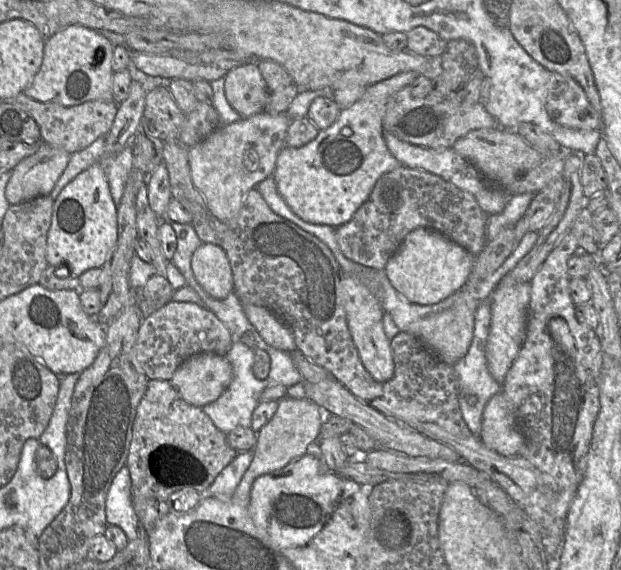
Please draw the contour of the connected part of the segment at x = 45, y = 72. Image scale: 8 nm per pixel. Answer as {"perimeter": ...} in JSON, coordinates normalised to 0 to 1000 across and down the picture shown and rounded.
{"perimeter":[[[130,44],[105,47],[72,72],[68,114],[37,163],[58,177],[93,181],[103,188],[142,177],[184,177],[184,82],[172,67],[147,49]]]}

